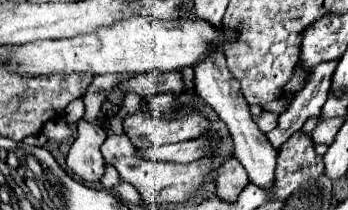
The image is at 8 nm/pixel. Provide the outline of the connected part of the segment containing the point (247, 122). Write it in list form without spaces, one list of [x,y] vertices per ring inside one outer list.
[[[216,50],[216,54],[208,54],[208,58],[204,58],[204,62],[196,62],[196,66],[194,66],[196,92],[200,98],[204,98],[214,108],[218,118],[228,126],[232,140],[234,140],[234,156],[246,168],[250,182],[254,182],[256,186],[260,186],[264,190],[270,190],[274,186],[278,152],[270,146],[266,134],[256,128],[252,114],[248,110],[248,104],[244,102],[244,96],[240,94],[240,82],[236,82],[236,78],[232,78],[232,72],[228,70],[224,58],[226,58],[224,50]]]

